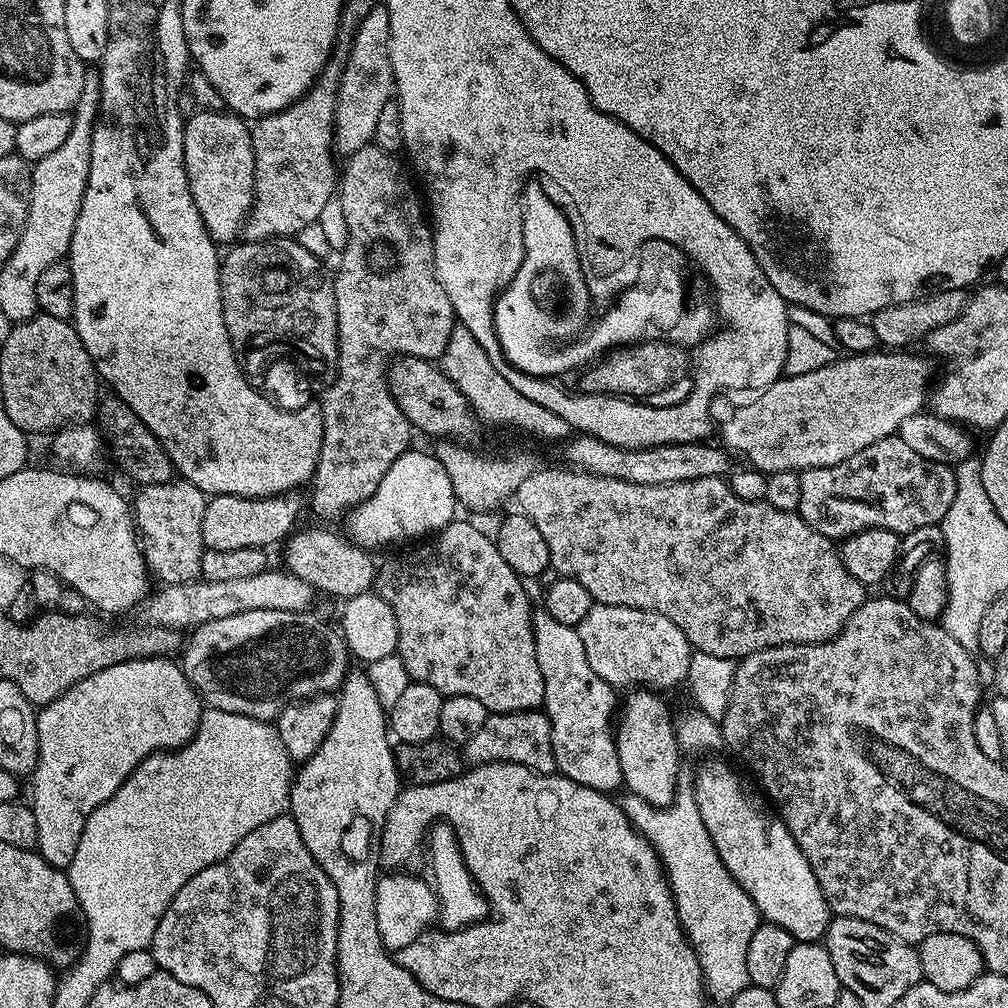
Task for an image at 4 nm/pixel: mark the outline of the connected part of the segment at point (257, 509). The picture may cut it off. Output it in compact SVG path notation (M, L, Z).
M299 491L286 492L282 496L246 498L245 496L214 496L204 505L202 514L202 538L205 548L210 550L242 550L254 546L265 550L271 544L287 541L297 527L296 519L306 504L300 501Z

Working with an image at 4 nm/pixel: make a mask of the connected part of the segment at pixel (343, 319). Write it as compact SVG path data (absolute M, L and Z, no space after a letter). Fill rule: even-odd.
M369 142L362 150L352 153L347 157L345 166L338 176L338 199L342 202L342 215L346 217L346 230L348 231L348 241L342 250L344 261L340 264L340 269L334 272L332 285L334 286L334 306L338 310L338 362L332 385L324 392L324 400L319 401L320 413L322 414L322 450L318 454L318 462L316 463L316 473L311 478L310 489L312 488L312 504L310 500L310 512L316 516L321 516L324 520L332 520L339 512L347 513L349 510L356 508L363 500L370 498L370 494L374 494L374 490L378 490L378 486L382 482L382 478L386 474L386 470L390 470L390 466L394 466L394 462L398 462L398 458L403 452L409 451L408 444L414 437L414 429L411 422L406 418L406 414L402 414L402 410L398 406L398 402L392 397L392 391L388 389L388 369L390 367L390 358L399 358L401 356L417 356L423 360L439 361L443 357L446 346L450 342L450 334L453 328L457 327L458 321L454 310L450 306L450 298L446 298L446 290L442 286L442 282L436 273L436 263L434 262L434 246L432 245L432 228L429 221L426 219L426 208L416 197L416 192L412 189L412 184L408 181L408 176L404 173L402 165L396 161L397 157L393 153L382 150L375 144ZM370 244L389 244L396 251L396 265L389 272L375 272L368 265L368 245Z

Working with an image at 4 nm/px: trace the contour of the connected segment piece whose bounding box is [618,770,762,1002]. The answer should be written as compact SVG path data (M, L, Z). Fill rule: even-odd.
M682 770L678 774L676 796L670 802L670 806L655 808L642 802L642 798L631 794L619 797L618 803L628 821L652 843L654 850L660 855L660 862L664 865L664 875L668 877L668 885L676 903L680 924L688 941L692 943L700 963L707 995L721 1002L733 1000L743 988L749 987L746 974L746 949L749 948L750 937L753 936L754 930L758 930L762 917L754 906L750 894L746 894L746 890L738 886L730 870L726 870L722 858L718 858L718 850L714 850L714 842L706 830L706 822L702 822L702 814L698 814L693 773Z

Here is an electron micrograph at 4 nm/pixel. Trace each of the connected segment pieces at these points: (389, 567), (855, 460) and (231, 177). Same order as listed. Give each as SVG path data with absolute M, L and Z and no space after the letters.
M457 518L452 521L452 523L447 524L445 528L440 529L439 532L435 533L434 539L436 540L433 544L421 543L419 546L421 548L416 548L413 552L404 552L401 556L396 556L393 560L388 560L379 565L378 571L376 573L376 582L374 585L374 590L379 594L382 599L386 602L390 602L390 610L394 610L394 618L398 618L398 646L396 647L396 652L402 658L402 662L406 666L409 677L417 684L425 684L426 686L434 686L434 690L441 692L445 698L450 696L465 696L466 698L478 698L478 702L482 702L482 706L486 706L489 713L494 712L531 712L533 710L539 709L544 702L544 683L542 682L542 669L538 667L538 654L536 653L536 630L532 626L532 613L534 611L534 605L528 601L528 592L524 589L525 581L522 577L515 572L510 570L510 566L506 566L506 562L502 559L502 554L498 554L498 546L496 545L495 539L491 535L488 536L480 528L475 528L468 520L463 520L463 518Z
M898 434L874 442L874 446L858 450L858 454L850 454L846 462L801 471L800 481L800 516L814 531L833 542L843 541L844 537L865 532L868 528L885 528L897 534L907 534L931 524L939 525L946 510L950 510L950 502L954 502L956 489L956 474L949 465L924 460L922 454L906 446Z
M198 110L184 122L184 165L194 206L198 206L210 238L217 245L231 245L243 233L244 221L256 197L251 127L228 110Z

